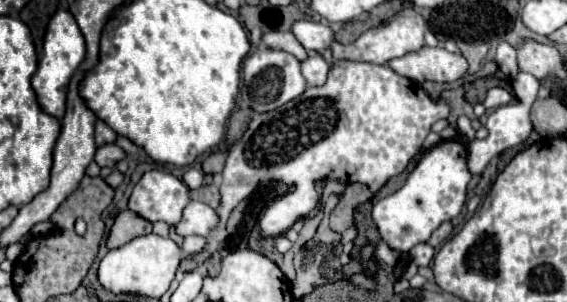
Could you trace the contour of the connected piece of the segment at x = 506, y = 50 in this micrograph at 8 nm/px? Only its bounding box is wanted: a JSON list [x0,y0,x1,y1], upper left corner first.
[495,43,517,77]

